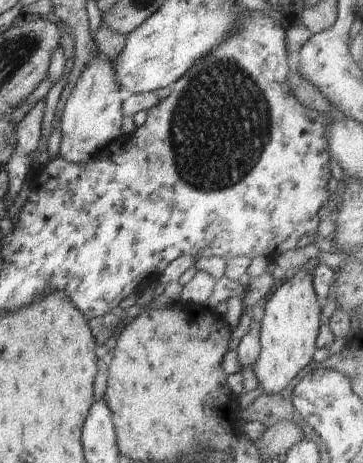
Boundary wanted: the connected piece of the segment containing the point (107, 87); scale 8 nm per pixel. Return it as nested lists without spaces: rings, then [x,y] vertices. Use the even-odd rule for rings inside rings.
[[[103,53],[93,56],[65,102],[63,118],[60,120],[62,137],[59,157],[71,164],[87,164],[91,156],[97,155],[118,138],[124,118],[123,102],[112,62]]]

